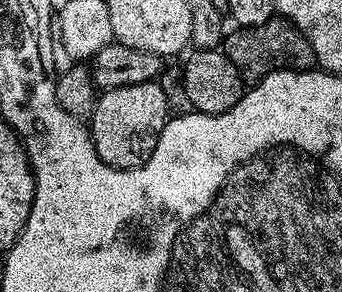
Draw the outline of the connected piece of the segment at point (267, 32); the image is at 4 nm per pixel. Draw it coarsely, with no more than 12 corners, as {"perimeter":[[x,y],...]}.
{"perimeter":[[284,18],[224,37],[246,81],[317,64],[309,39]]}

